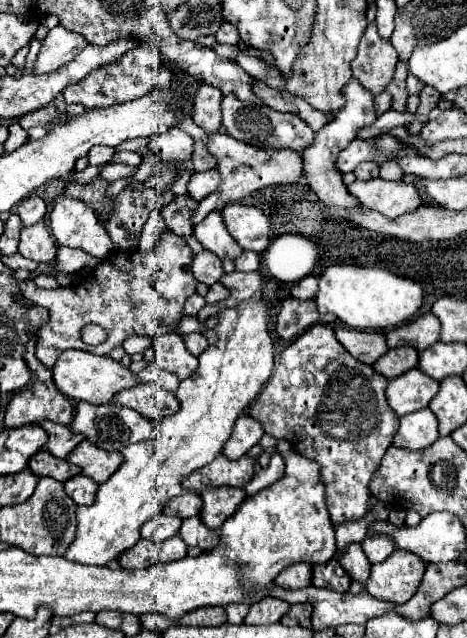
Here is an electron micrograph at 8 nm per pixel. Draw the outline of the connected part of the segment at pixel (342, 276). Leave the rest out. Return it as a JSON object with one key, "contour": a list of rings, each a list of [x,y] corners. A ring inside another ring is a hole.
{"contour":[[[331,265],[319,276],[319,291],[315,295],[319,313],[335,313],[353,329],[385,329],[409,321],[423,303],[423,289],[411,281],[379,267]]]}

